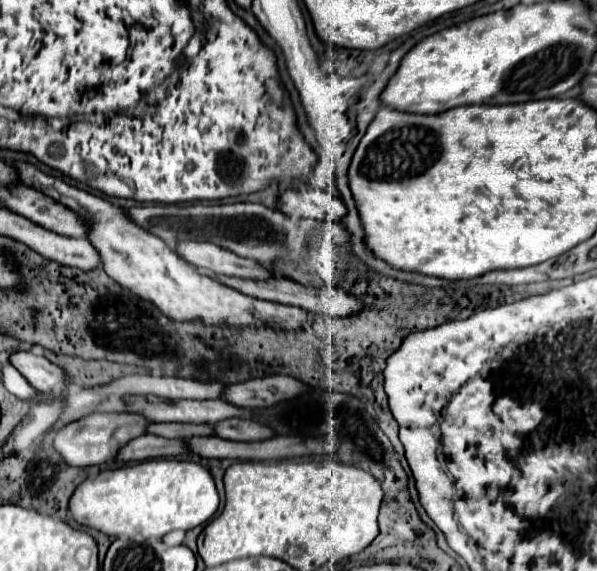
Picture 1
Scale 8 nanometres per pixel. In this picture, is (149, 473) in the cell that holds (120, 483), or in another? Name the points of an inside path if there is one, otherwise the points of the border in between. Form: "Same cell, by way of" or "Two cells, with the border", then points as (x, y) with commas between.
Same cell, by way of (133, 481)

